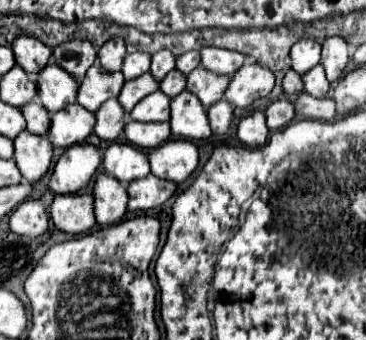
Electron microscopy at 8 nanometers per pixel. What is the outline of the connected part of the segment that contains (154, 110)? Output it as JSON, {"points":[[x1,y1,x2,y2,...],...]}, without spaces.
{"points":[[162,91,146,95,132,111,130,117,134,121,150,123,150,121,168,121,170,119,170,97,166,97]]}

